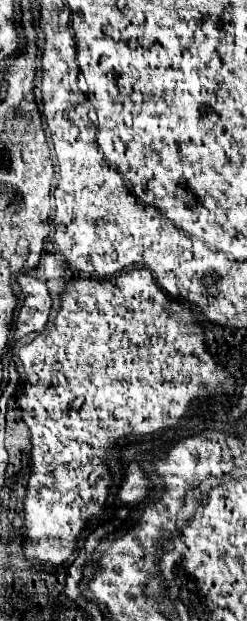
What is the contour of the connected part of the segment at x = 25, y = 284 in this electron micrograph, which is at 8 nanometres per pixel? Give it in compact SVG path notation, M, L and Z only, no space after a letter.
M17 275L17 283L23 295L23 319L25 335L43 331L51 311L51 297L45 283L29 275Z

